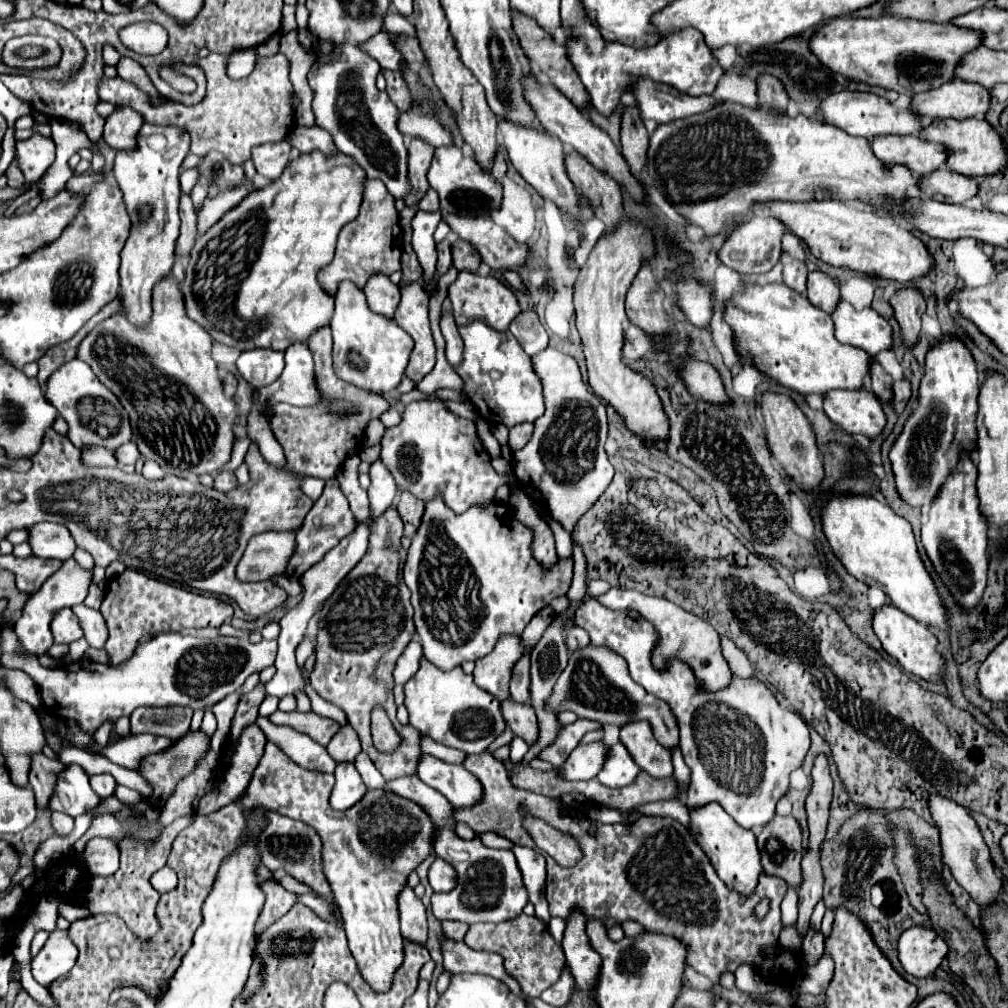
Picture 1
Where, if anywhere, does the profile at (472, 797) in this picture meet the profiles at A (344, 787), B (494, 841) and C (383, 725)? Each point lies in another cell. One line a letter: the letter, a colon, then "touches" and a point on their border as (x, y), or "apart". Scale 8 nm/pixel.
A: apart
B: apart
C: apart

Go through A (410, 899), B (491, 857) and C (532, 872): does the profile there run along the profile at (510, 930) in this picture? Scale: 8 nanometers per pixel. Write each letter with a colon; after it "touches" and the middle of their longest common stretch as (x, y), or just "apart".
A: apart
B: touches (496, 922)
C: touches (540, 919)

